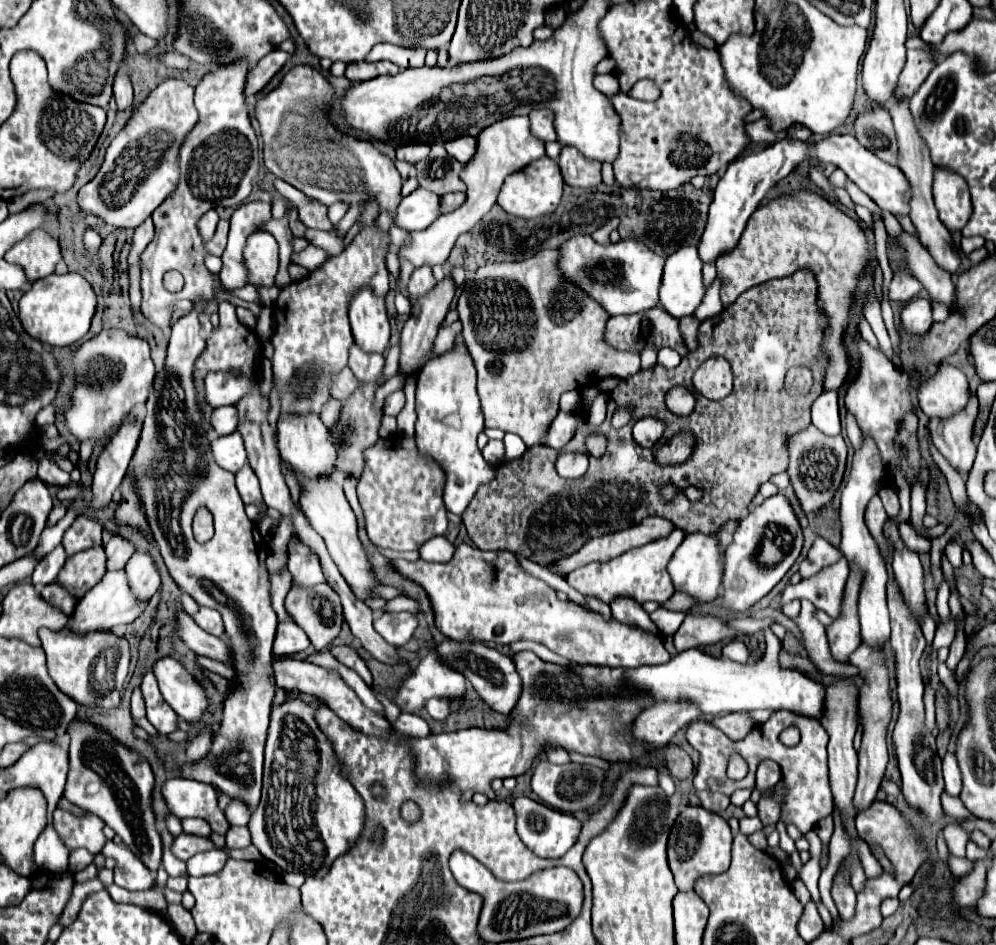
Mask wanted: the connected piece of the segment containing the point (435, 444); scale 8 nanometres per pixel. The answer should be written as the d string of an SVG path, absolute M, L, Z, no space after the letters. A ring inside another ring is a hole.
M455 338L455 350L433 358L417 376L417 424L415 442L421 456L429 456L445 472L443 500L449 512L459 514L469 506L479 486L491 482L501 464L489 464L477 448L477 436L485 429L484 416L477 390L475 366L463 346L463 338Z

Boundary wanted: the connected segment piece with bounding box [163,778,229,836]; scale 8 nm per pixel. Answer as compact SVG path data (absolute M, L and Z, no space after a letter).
M169 778L163 786L163 796L177 818L203 818L211 824L213 832L227 834L229 822L219 810L217 794L209 784L189 778Z

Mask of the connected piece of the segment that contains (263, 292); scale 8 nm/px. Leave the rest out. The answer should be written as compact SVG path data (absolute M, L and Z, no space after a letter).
M255 286L257 292L259 292L259 302L261 306L269 306L277 300L277 294L279 294L279 288L277 286Z

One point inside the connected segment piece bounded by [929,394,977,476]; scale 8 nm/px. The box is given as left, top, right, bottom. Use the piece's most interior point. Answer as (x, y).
(952, 437)

